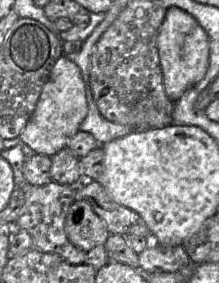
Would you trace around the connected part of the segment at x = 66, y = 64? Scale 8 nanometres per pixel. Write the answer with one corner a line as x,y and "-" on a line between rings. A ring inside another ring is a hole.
63,54
53,66
37,105
19,137
37,154
52,157
66,147
69,140
79,131
87,112
85,83
81,70

